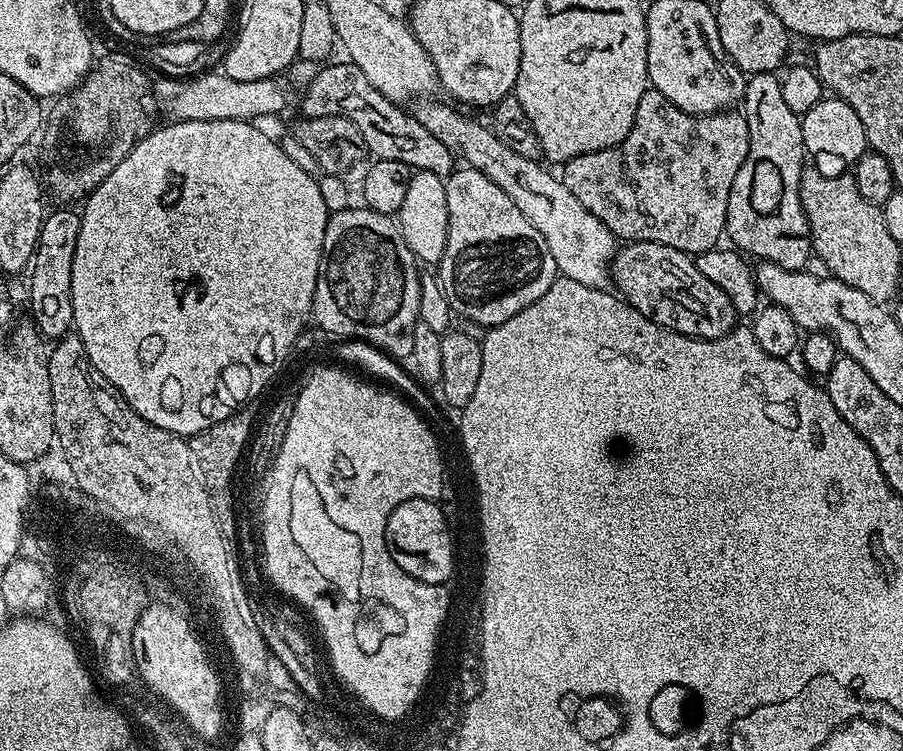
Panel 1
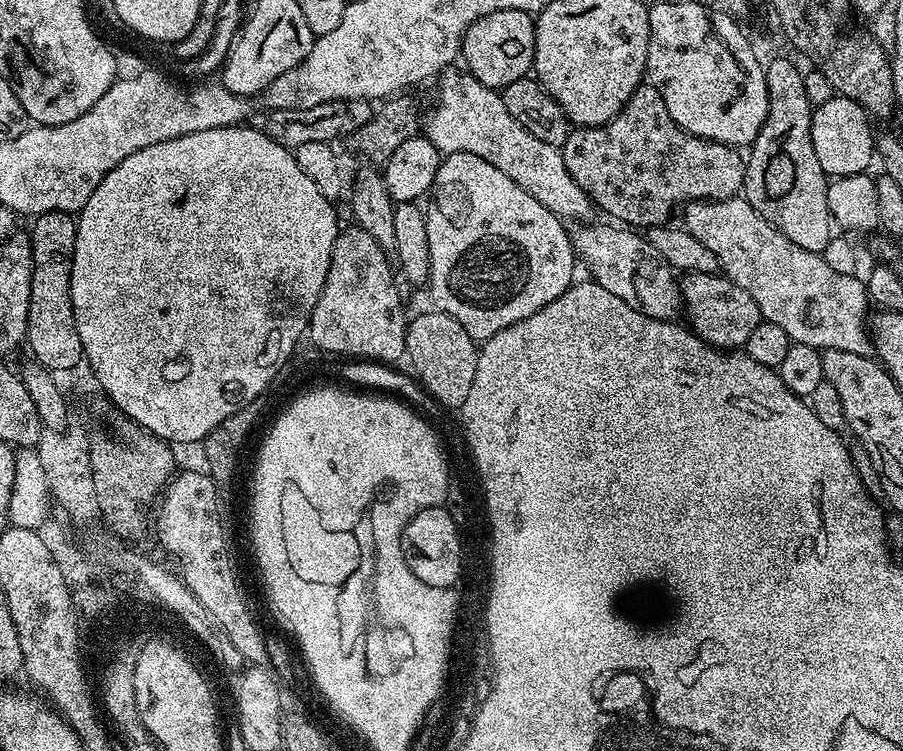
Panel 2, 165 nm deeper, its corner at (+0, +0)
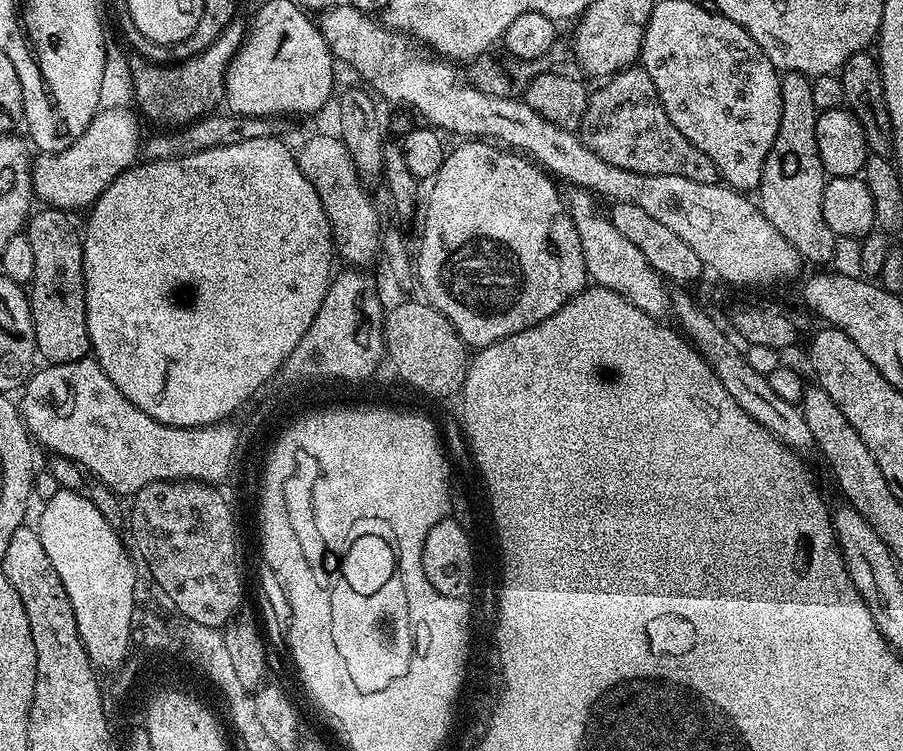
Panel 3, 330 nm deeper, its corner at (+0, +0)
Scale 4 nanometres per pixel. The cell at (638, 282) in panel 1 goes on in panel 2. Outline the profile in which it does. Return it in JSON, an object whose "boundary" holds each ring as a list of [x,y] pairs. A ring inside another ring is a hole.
{"boundary":[[[687,273],[680,282],[682,308],[688,316],[688,326],[697,337],[718,350],[736,350],[745,347],[751,331],[763,319],[758,304],[750,294],[723,274]]]}

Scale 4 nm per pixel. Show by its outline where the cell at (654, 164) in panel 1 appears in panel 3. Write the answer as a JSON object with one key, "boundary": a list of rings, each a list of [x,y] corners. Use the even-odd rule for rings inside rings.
{"boundary":[[[633,66],[624,68],[621,72],[614,72],[601,84],[604,85],[597,92],[593,91],[589,95],[586,114],[578,129],[578,135],[584,145],[590,150],[594,150],[594,154],[598,154],[598,158],[610,162],[610,166],[620,166],[622,170],[630,170],[643,176],[674,174],[703,184],[717,183],[718,177],[714,162],[710,162],[710,158],[706,158],[706,154],[702,154],[702,150],[698,150],[698,146],[690,143],[680,133],[678,126],[674,126],[674,122],[670,122],[670,118],[658,98],[658,90],[654,90],[654,82],[650,82],[650,74],[646,74],[646,70],[642,66]]]}

